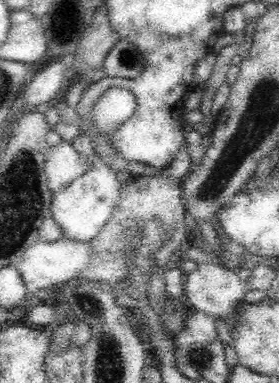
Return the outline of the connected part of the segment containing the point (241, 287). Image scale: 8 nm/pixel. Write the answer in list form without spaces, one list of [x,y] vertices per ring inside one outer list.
[[[207,261],[203,264],[198,264],[197,269],[191,274],[187,274],[185,284],[185,292],[187,302],[192,310],[198,310],[205,314],[217,318],[226,319],[229,315],[233,315],[239,308],[245,294],[251,291],[249,282],[241,281],[238,278],[237,271],[229,270],[225,265],[220,263],[211,263]]]

